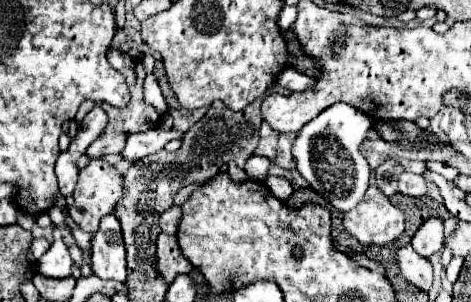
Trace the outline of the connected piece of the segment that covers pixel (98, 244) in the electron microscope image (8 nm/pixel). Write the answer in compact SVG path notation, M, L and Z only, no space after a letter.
M114 214L100 220L100 228L92 238L92 272L98 278L126 282L126 250L120 222Z

